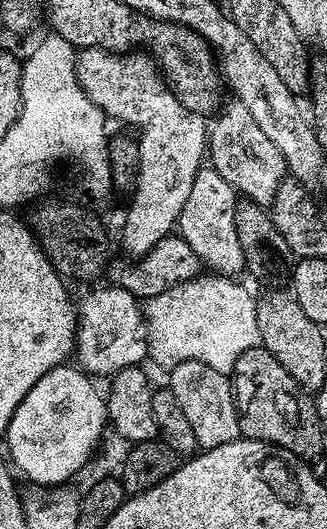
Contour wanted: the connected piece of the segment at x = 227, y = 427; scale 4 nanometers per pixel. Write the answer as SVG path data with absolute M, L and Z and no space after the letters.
M181 361L172 366L168 374L171 398L180 405L201 449L218 449L220 444L234 442L241 437L238 402L223 371L212 369L200 361Z

